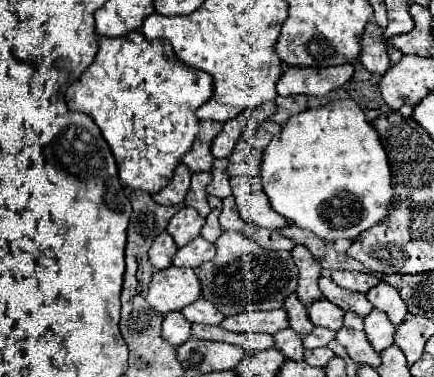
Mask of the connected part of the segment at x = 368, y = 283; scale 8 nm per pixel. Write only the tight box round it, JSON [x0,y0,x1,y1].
[331,270,379,292]

